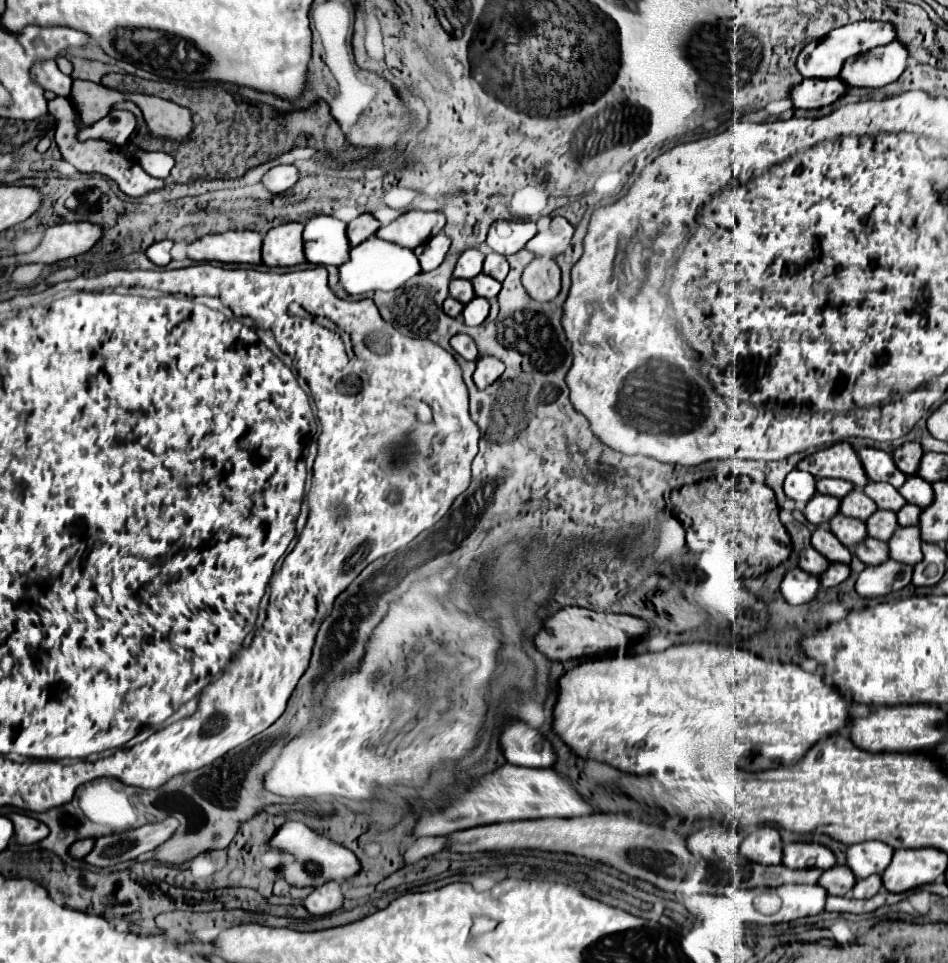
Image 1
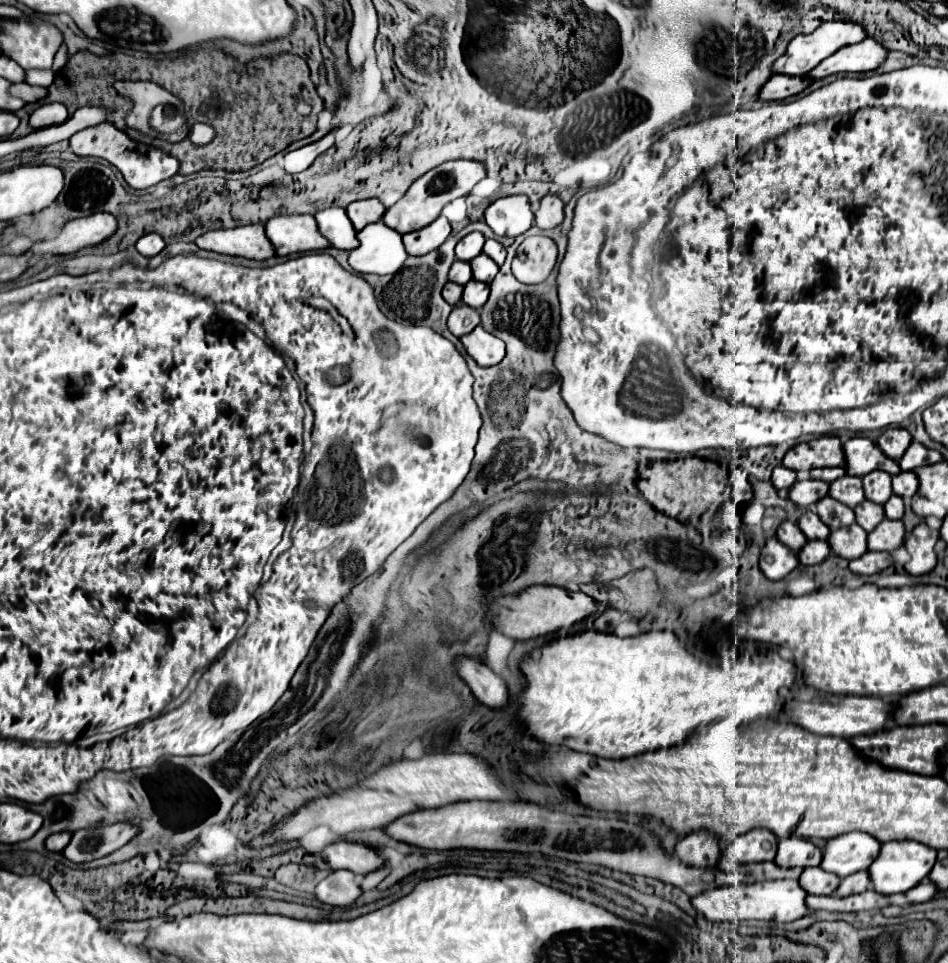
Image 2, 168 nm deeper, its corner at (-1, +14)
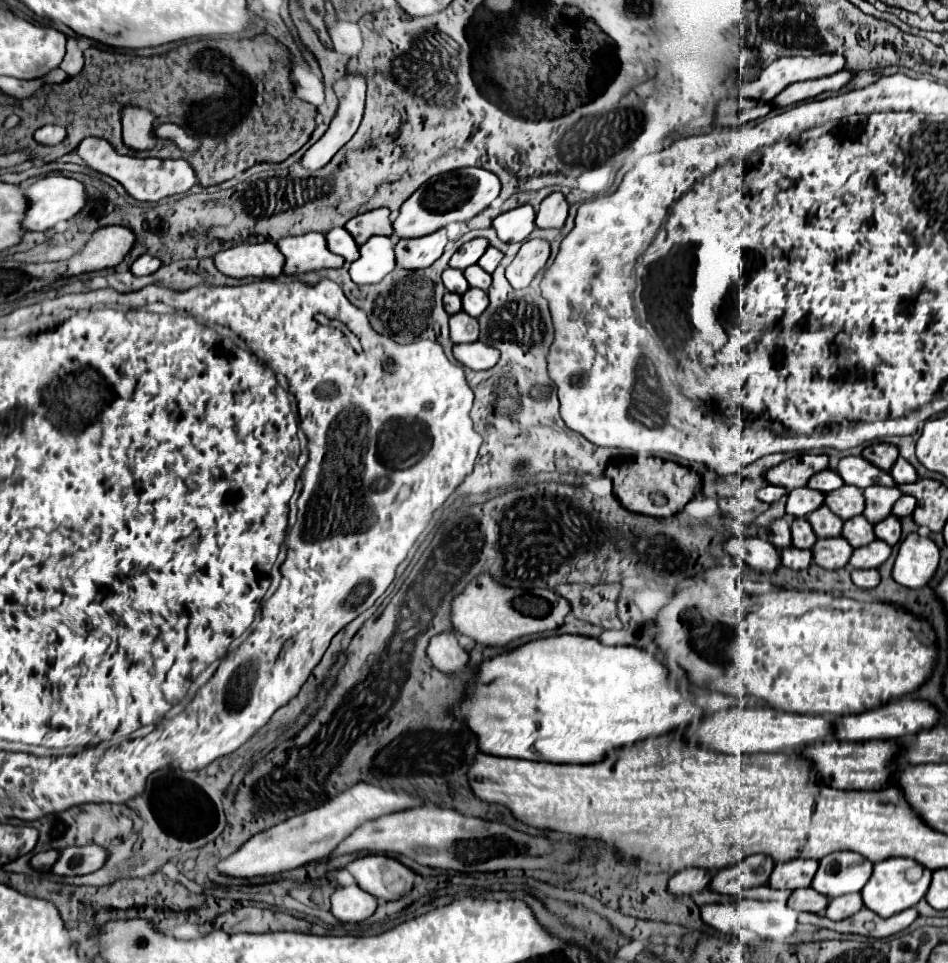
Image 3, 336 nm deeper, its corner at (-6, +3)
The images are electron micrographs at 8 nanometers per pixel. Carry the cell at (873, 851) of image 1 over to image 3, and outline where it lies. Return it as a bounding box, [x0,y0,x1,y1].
[810,851,872,899]

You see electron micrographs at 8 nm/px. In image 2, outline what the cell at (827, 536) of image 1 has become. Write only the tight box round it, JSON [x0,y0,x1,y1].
[797,510,831,540]

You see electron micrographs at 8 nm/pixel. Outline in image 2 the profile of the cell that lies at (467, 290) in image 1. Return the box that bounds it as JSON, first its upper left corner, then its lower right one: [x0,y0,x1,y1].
[449,260,473,284]

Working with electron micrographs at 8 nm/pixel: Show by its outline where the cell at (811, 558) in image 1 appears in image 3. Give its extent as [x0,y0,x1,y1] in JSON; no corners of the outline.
[768,519,790,547]

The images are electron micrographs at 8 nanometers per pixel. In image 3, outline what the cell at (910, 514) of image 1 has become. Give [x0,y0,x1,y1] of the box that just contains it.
[874,515,900,545]

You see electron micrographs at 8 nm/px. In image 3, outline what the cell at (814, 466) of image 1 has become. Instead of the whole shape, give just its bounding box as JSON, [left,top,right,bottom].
[764,455,828,489]

